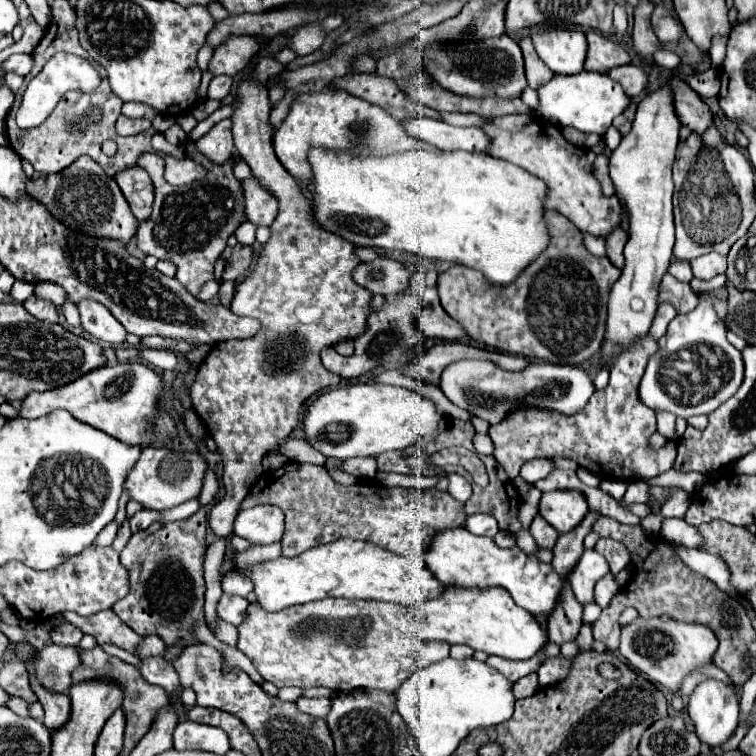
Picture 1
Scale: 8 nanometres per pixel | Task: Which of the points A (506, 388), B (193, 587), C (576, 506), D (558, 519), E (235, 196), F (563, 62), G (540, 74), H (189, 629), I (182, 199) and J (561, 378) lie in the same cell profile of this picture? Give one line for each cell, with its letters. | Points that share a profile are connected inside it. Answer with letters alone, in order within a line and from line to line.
A J
B H
C D
E I
F
G

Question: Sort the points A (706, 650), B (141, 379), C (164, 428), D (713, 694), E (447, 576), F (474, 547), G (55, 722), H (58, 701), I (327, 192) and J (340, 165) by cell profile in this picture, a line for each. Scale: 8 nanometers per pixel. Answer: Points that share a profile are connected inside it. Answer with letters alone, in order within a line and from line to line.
A
B C
D
E F
G H
I J

